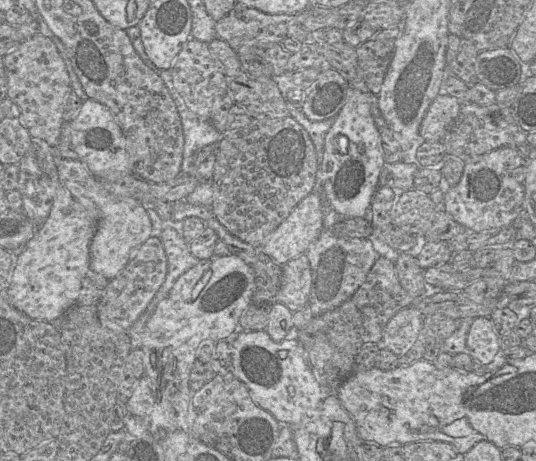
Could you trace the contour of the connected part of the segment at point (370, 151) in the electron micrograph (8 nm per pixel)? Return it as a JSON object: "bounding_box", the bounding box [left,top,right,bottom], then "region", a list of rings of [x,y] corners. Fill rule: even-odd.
{"bounding_box":[321,84,385,222],"region":[[[351,84],[345,104],[334,117],[334,122],[325,136],[321,162],[323,191],[335,211],[344,217],[364,217],[371,222],[371,203],[379,188],[379,175],[384,164],[385,159],[379,129],[371,115],[365,92]]]}

